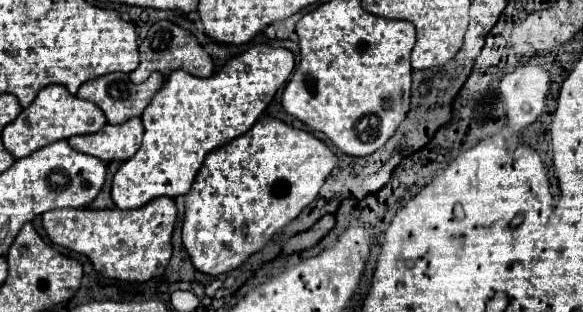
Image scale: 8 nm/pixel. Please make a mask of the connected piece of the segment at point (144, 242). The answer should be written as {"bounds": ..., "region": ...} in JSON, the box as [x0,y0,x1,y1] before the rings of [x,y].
{"bounds":[42,197,176,281],"region":[[[156,197],[138,209],[56,209],[42,215],[52,243],[86,255],[94,269],[110,279],[148,281],[164,273],[172,255],[172,231],[176,203],[172,197]]]}

